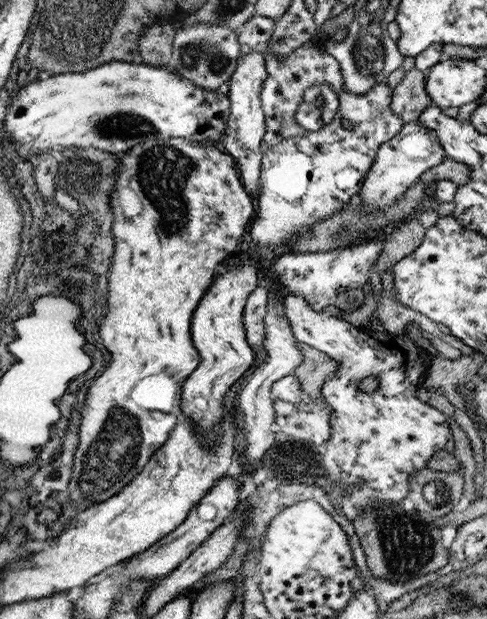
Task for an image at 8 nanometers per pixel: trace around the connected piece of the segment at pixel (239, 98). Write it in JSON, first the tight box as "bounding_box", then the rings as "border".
{"bounding_box":[220,51,269,195],"border":[[[252,51],[241,55],[238,67],[228,81],[230,99],[230,117],[227,122],[226,134],[221,139],[220,147],[227,154],[232,155],[238,162],[240,176],[246,191],[251,195],[259,192],[260,171],[263,154],[260,145],[266,134],[266,119],[262,108],[262,87],[269,73],[267,73],[266,58],[263,51]]]}

